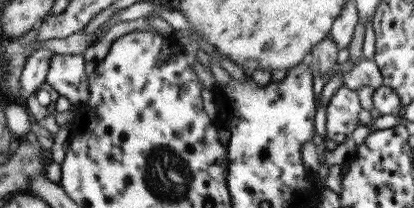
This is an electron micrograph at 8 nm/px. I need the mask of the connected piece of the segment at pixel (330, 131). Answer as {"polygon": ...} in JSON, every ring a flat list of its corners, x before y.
{"polygon":[[342,85,326,106,326,138,344,142,358,128,362,108,359,92]]}

